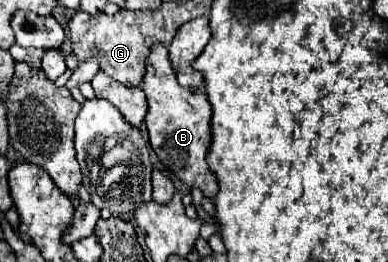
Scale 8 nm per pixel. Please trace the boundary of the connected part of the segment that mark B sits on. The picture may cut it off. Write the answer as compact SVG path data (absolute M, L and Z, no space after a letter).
M155 44L151 48L151 54L147 58L147 74L143 78L143 92L147 94L147 106L149 106L147 116L145 116L145 126L149 130L151 148L159 156L161 164L165 166L165 170L171 176L179 178L189 188L199 188L203 192L203 196L213 202L213 194L217 194L217 176L209 170L209 164L207 164L211 110L209 110L209 100L205 98L205 92L179 86L177 76L175 76L175 68L173 68L173 64L169 64L169 54L167 54L167 48L163 44Z

